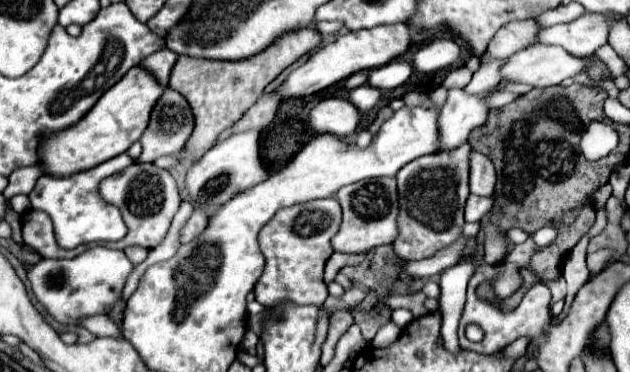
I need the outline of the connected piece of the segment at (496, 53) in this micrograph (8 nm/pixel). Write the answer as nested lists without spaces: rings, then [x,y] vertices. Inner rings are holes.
[[[534,19],[506,23],[496,31],[492,41],[488,43],[486,55],[492,59],[508,59],[510,55],[514,55],[514,51],[520,51],[522,47],[532,45],[538,29],[540,27],[538,23],[534,23]]]

